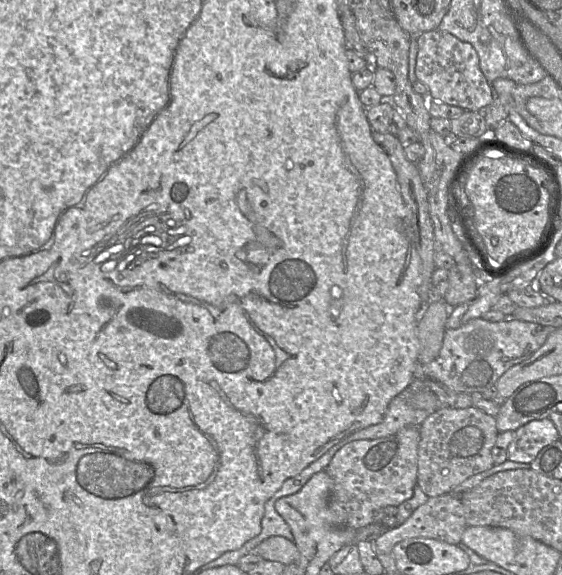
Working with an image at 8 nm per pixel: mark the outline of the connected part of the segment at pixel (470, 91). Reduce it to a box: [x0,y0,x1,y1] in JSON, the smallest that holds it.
[415,29,495,111]

